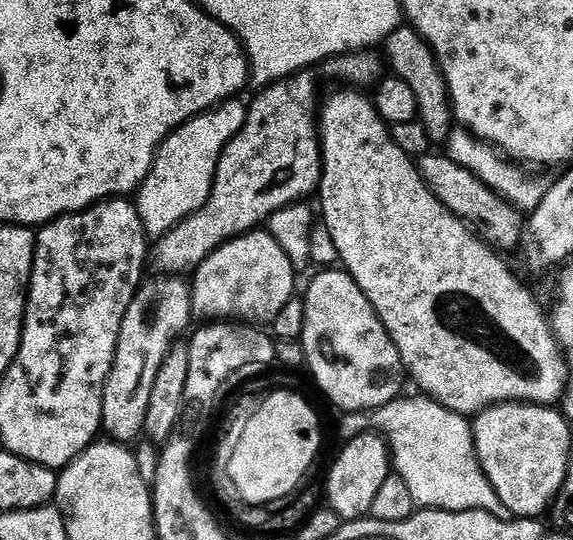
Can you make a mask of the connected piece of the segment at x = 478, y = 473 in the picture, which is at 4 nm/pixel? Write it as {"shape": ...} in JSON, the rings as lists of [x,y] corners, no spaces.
{"shape":[[[401,395],[371,414],[371,428],[386,438],[395,476],[400,477],[402,483],[406,485],[406,491],[412,496],[413,506],[420,509],[445,509],[455,513],[481,509],[483,513],[499,514],[502,506],[490,479],[484,474],[484,468],[480,465],[469,418],[463,413],[455,413],[442,407],[431,397],[415,396]]]}

